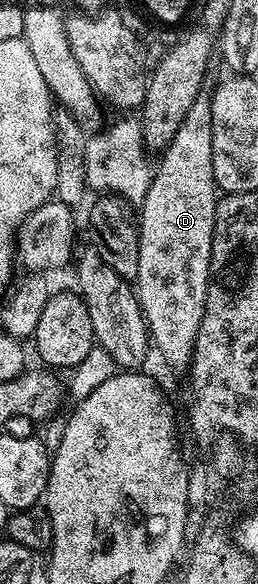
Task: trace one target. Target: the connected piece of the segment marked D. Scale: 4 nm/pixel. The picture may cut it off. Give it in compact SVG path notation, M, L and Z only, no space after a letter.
M210 69L203 78L203 89L163 150L160 167L158 163L138 215L139 259L134 271L138 277L134 281L137 299L155 350L157 347L174 367L187 368L192 360L211 278L209 263L218 202L213 173L212 91L219 77Z

